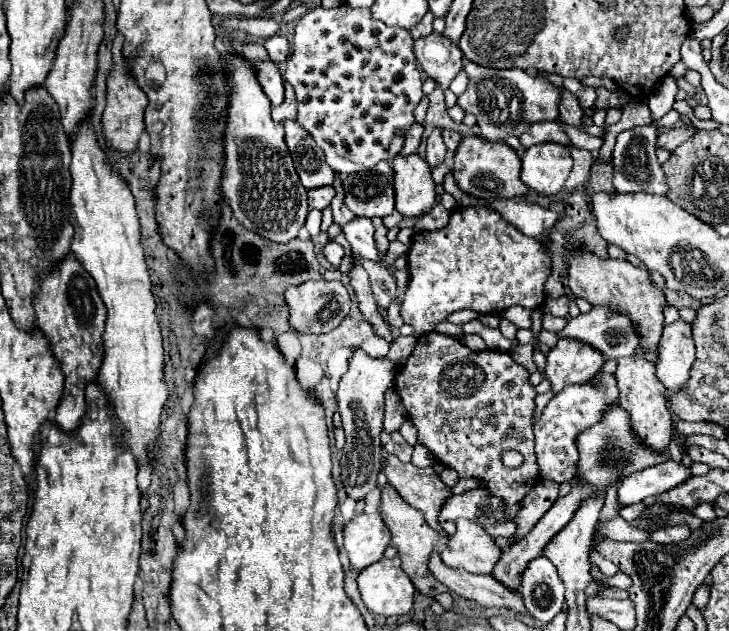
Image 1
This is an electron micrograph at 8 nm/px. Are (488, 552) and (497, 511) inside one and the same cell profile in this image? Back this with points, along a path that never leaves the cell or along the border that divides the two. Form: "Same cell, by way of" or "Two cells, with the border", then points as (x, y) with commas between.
Two cells, with the border (448, 535), (453, 535), (456, 532), (455, 522), (459, 518), (474, 520), (483, 527)

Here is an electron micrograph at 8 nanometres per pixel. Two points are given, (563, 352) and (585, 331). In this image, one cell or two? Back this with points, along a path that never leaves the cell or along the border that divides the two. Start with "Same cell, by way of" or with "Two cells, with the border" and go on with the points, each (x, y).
Two cells, with the border (560, 339), (570, 338), (580, 340), (581, 342), (587, 344), (591, 344), (591, 346), (599, 350), (599, 352), (606, 359)

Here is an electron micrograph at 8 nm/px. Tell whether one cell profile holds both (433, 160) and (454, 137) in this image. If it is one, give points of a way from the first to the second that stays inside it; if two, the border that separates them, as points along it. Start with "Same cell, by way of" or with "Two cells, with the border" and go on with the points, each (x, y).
Two cells, with the border (442, 129), (442, 139), (448, 150), (447, 156)

